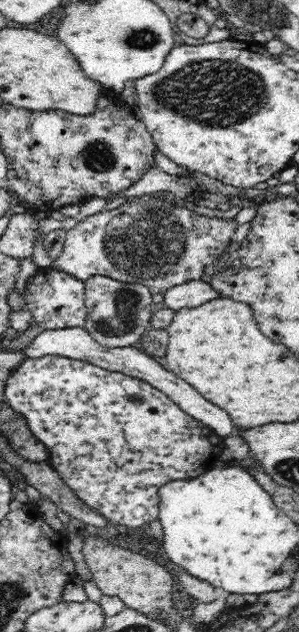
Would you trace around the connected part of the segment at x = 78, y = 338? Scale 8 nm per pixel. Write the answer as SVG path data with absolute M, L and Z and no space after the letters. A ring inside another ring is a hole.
M72 327L67 329L40 331L40 333L27 345L24 356L27 358L41 358L47 354L61 355L80 361L87 361L95 366L115 371L123 374L136 376L149 382L151 386L165 393L175 404L178 404L185 412L193 418L208 426L215 434L227 439L232 438L233 429L236 428L233 420L223 408L217 408L215 404L207 402L199 392L195 392L187 382L175 376L166 369L161 360L157 360L151 355L144 353L137 345L133 347L109 348L99 344L82 327Z

